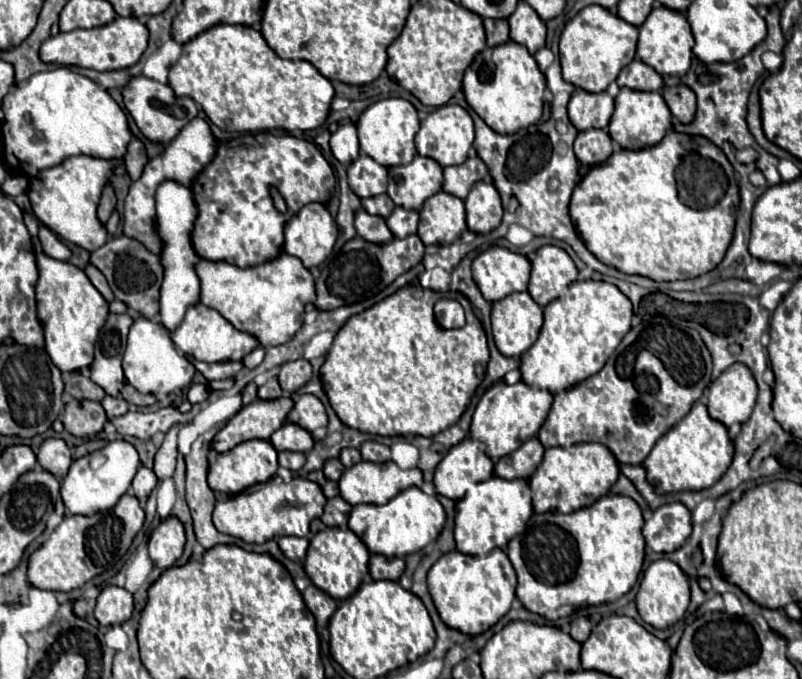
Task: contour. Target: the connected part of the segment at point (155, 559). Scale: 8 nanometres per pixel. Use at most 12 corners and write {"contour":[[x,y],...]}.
{"contour":[[167,518],[149,538],[155,568],[171,568],[183,554],[185,530]]}

